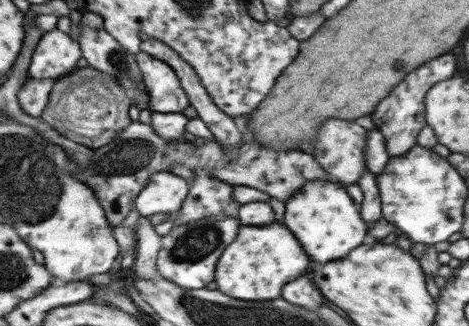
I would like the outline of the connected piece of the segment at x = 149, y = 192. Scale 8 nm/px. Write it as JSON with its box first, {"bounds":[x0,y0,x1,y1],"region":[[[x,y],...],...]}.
{"bounds":[135,171,191,215],"region":[[[171,171],[158,172],[139,193],[135,207],[140,215],[176,214],[183,209],[191,191],[191,182]]]}

